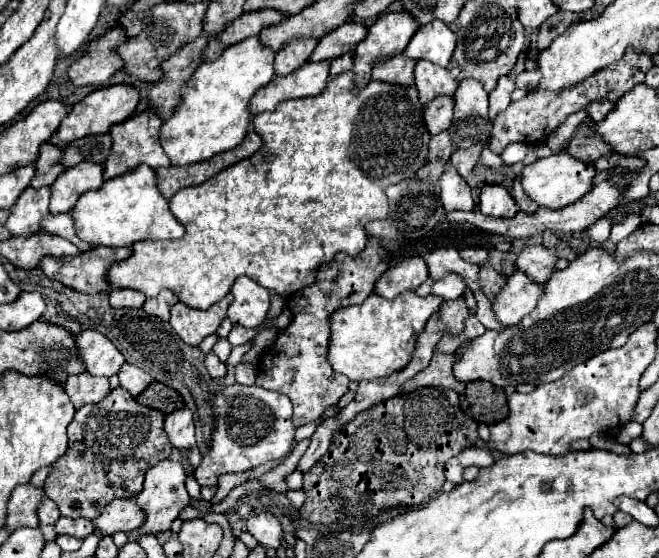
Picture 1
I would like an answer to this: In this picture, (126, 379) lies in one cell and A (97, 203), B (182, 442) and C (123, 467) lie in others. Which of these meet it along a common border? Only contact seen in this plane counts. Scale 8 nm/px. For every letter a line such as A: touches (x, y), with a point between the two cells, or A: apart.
A: apart
B: apart
C: touches (127, 390)

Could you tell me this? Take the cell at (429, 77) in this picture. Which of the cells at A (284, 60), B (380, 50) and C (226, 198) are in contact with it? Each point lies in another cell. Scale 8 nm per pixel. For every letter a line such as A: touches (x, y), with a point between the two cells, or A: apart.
A: apart
B: apart
C: touches (418, 95)

